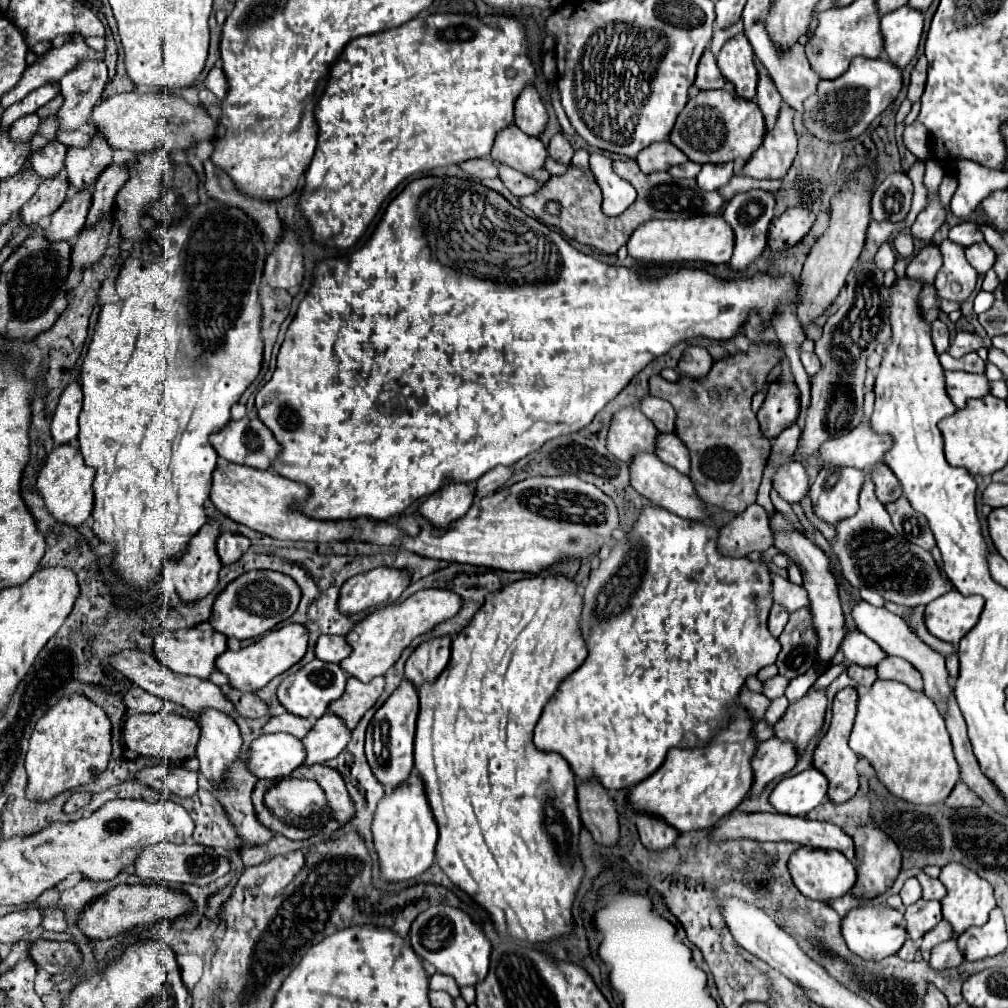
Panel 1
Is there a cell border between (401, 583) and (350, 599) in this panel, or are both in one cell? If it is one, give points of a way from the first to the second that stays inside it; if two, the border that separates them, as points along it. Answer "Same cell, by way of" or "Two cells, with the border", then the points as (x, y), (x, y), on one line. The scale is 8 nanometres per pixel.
Same cell, by way of (397, 581), (368, 599)

